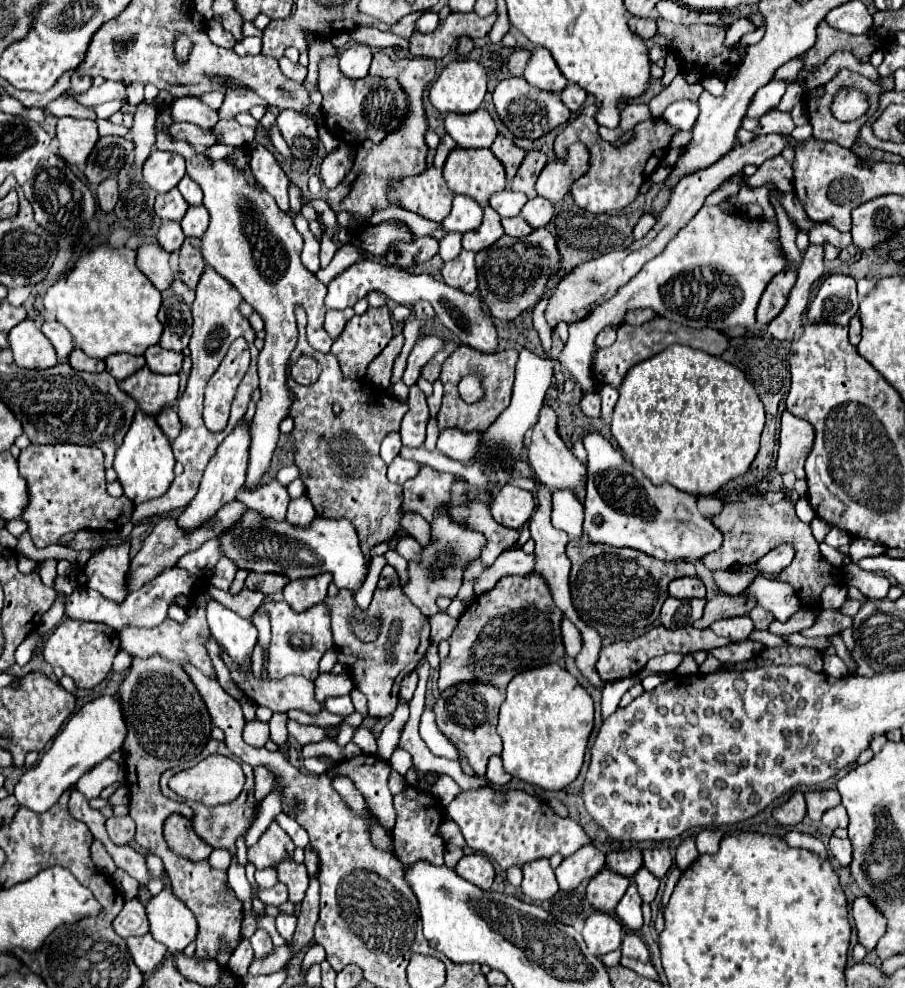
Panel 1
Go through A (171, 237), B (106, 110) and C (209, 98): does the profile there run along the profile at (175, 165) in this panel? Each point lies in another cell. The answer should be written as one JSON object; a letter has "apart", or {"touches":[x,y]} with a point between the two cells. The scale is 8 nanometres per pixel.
{"A":"apart","B":"apart","C":"apart"}

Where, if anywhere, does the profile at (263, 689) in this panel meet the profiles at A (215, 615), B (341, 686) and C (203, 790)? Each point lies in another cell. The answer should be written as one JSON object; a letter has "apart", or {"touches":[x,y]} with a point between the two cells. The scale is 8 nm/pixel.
{"A":{"touches":[232,664]},"B":{"touches":[315,694]},"C":"apart"}

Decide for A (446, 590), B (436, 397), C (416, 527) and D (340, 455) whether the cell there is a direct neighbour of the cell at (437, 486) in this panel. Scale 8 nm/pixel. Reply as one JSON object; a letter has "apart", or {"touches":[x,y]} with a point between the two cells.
{"A":{"touches":[433,514]},"B":"apart","C":{"touches":[418,513]},"D":{"touches":[401,500]}}

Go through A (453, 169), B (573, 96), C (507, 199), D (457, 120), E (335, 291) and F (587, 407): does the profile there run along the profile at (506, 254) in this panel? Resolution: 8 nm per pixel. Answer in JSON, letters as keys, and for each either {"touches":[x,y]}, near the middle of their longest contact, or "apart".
{"A":"apart","B":"apart","C":"apart","D":"apart","E":{"touches":[480,300]},"F":"apart"}

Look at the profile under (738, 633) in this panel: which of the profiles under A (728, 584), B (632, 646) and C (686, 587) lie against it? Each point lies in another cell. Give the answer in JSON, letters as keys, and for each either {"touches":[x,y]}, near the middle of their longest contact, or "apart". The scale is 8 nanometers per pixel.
{"A":"apart","B":{"touches":[719,635]},"C":"apart"}

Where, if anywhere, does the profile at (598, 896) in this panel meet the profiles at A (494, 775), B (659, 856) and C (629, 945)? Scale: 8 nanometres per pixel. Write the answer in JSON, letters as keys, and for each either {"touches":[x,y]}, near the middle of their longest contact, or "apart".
{"A":"apart","B":"apart","C":"apart"}

